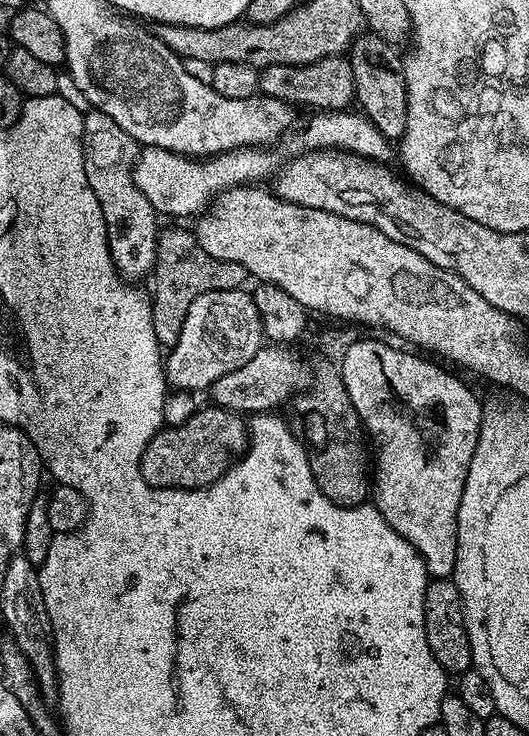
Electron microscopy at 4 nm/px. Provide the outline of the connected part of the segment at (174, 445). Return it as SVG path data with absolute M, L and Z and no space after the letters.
M209 406L201 407L181 425L167 425L150 438L152 447L144 456L144 474L148 478L150 487L158 484L161 488L191 488L193 484L213 481L230 465L237 463L248 449L248 424L239 412L232 412L226 408Z

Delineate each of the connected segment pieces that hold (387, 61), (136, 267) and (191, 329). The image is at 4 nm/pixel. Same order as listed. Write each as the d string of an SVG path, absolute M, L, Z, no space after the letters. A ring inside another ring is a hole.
M361 34L352 43L346 58L354 70L355 103L359 111L390 142L399 141L406 130L406 82L401 61L396 60L397 49L375 34Z
M95 110L84 112L82 126L82 146L84 147L84 169L86 182L102 206L102 218L106 222L106 234L110 254L117 272L128 282L136 282L139 276L147 277L156 261L156 238L158 213L150 201L142 195L142 190L134 184L134 166L141 145L114 118Z
M243 287L210 290L206 294L198 294L198 298L190 302L190 310L186 310L186 322L182 322L182 334L178 334L178 342L167 349L166 359L163 361L164 379L173 389L193 394L199 393L199 388L208 390L222 374L244 366L259 352L265 343L262 322L258 318L258 310L251 295L244 291Z

